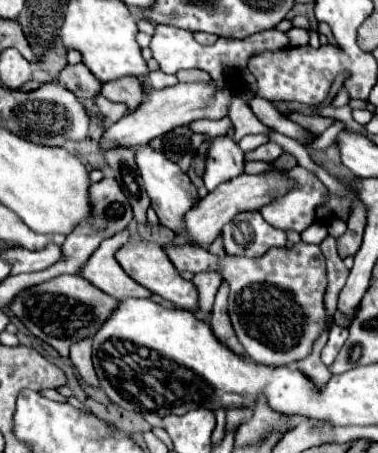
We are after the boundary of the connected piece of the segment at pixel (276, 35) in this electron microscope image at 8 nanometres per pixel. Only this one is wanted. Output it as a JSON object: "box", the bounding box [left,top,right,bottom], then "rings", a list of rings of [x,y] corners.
{"box":[150,25,290,89],"rings":[[[158,25],[156,27],[156,35],[152,37],[152,43],[150,43],[152,57],[158,61],[158,65],[160,65],[160,69],[164,73],[178,73],[180,69],[202,69],[202,71],[208,71],[210,73],[210,77],[220,89],[224,89],[224,87],[240,89],[240,83],[228,83],[225,76],[226,73],[224,73],[228,67],[236,69],[238,71],[236,75],[240,75],[242,71],[248,69],[248,61],[254,55],[266,53],[266,51],[282,51],[282,49],[288,49],[288,47],[290,47],[288,35],[284,31],[278,31],[278,29],[250,35],[244,41],[218,39],[214,45],[206,47],[206,45],[196,43],[194,41],[194,35],[190,31],[184,31],[184,29],[178,29],[178,27],[170,27],[170,25]]]}

